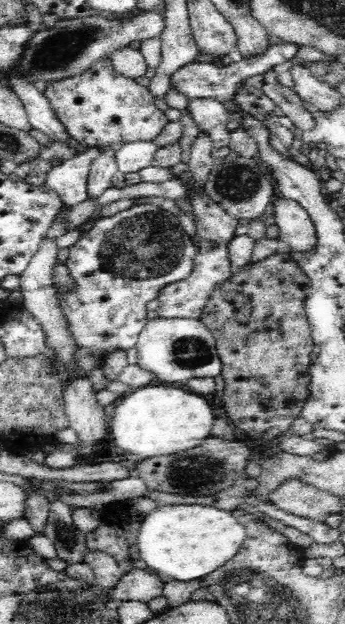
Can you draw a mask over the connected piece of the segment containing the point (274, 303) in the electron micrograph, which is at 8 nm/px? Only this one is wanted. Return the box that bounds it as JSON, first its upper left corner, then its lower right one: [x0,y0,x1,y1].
[200,248,313,440]

